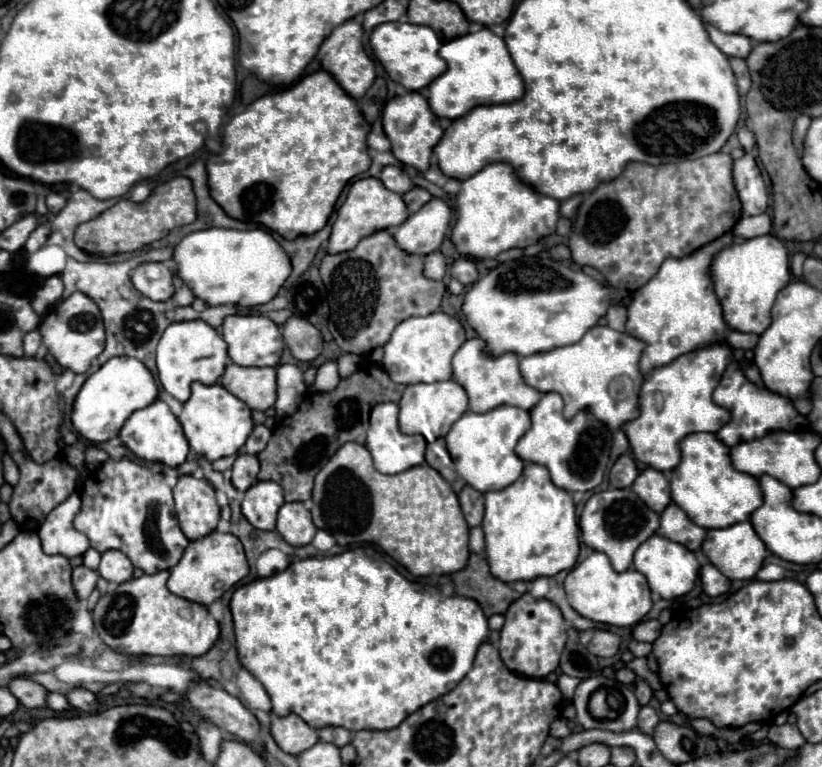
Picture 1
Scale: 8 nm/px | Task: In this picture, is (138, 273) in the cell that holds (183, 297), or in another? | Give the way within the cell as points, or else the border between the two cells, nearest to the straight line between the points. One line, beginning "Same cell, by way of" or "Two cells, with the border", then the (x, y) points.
Two cells, with the border (171, 300), (172, 296), (174, 295), (174, 285), (172, 284), (172, 278), (174, 274)

